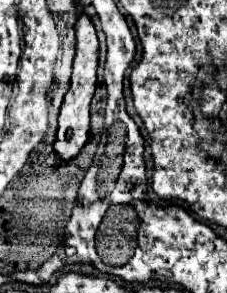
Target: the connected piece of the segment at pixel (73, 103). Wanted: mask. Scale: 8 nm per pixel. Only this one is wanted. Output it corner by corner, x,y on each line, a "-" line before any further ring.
67,92
61,104
55,154
67,162
77,158
89,138
89,104
93,92

